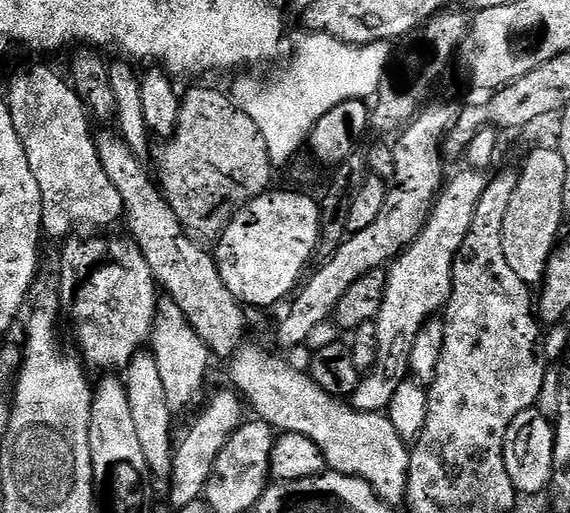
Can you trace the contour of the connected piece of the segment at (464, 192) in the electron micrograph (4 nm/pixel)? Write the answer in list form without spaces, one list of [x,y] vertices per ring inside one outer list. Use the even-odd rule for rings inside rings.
[[[463,171],[456,178],[449,180],[440,190],[436,204],[428,215],[428,222],[424,224],[423,231],[416,236],[413,244],[409,245],[395,261],[391,262],[386,276],[388,286],[380,314],[374,322],[376,338],[378,339],[378,359],[374,367],[361,380],[360,386],[353,391],[350,404],[360,413],[384,413],[388,408],[390,399],[394,399],[394,391],[398,391],[400,382],[409,376],[408,364],[410,363],[410,347],[414,347],[414,339],[418,339],[418,331],[424,326],[425,321],[433,316],[432,313],[447,305],[448,296],[452,290],[452,268],[454,259],[458,255],[458,247],[462,247],[462,239],[470,231],[470,219],[474,219],[474,207],[478,207],[478,199],[482,199],[482,191],[486,184],[486,177],[480,171]],[[440,248],[440,253],[434,250]]]

